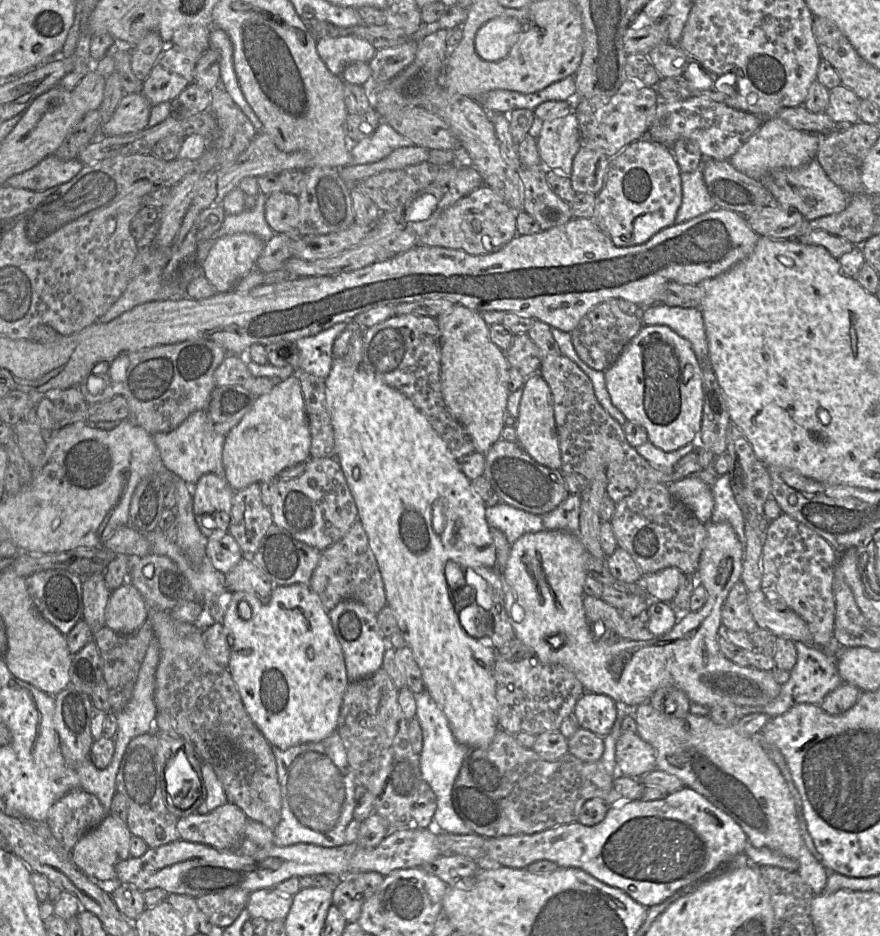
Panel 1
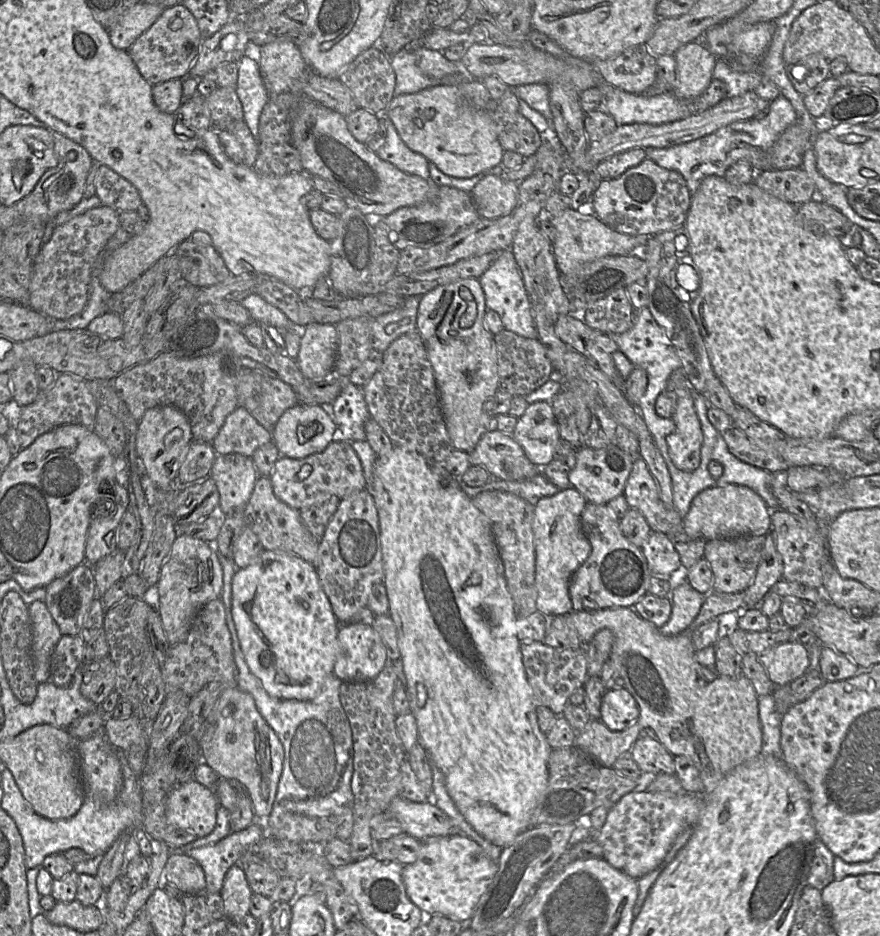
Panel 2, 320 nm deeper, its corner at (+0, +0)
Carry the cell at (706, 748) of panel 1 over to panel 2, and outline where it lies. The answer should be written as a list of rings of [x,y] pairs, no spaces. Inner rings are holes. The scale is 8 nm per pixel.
[[[711,591],[689,628],[675,636],[661,634],[659,628],[630,607],[566,614],[583,644],[589,643],[601,629],[612,631],[614,642],[610,658],[619,672],[616,687],[627,689],[636,700],[640,727],[655,731],[673,756],[686,756],[694,762],[705,794],[711,793],[737,766],[762,751],[759,702],[753,684],[744,675],[729,678],[699,664],[692,642],[692,633],[701,625],[722,614],[738,614],[743,610],[744,592],[718,594]]]

